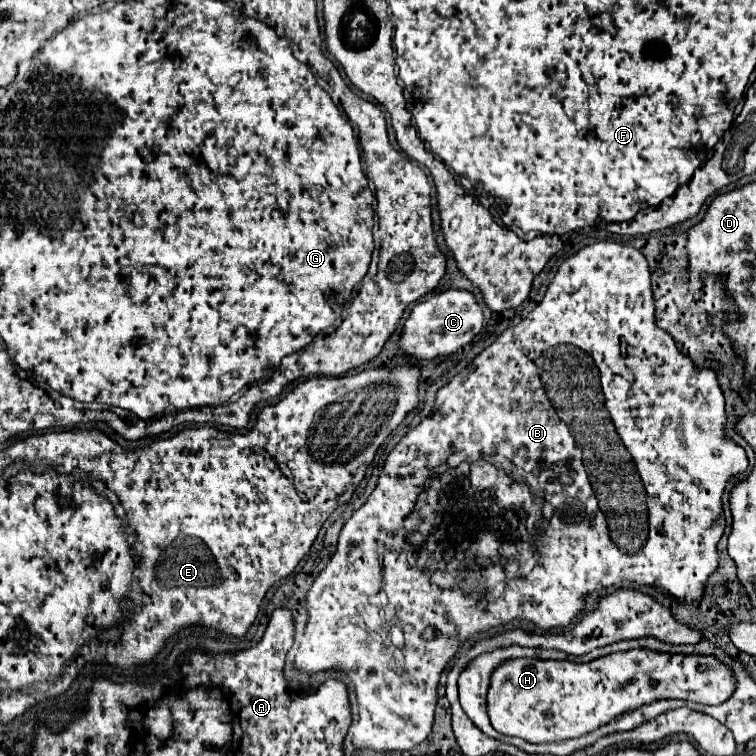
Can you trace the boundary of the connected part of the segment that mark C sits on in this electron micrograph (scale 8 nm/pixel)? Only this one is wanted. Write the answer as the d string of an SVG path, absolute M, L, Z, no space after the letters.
M447 290L433 294L431 298L413 306L411 316L405 322L399 348L405 354L417 356L419 360L429 360L435 356L447 356L469 344L483 326L483 310L475 296L467 290Z

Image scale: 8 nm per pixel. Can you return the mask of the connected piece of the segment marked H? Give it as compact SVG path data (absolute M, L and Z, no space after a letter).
M635 648L625 652L613 652L591 662L557 660L543 664L539 658L511 658L501 662L491 674L487 692L487 714L491 726L507 736L517 736L527 742L555 742L567 738L579 738L609 720L621 716L627 710L651 704L661 698L681 698L697 704L723 704L735 690L735 676L729 666L719 662L711 654L669 654L647 648Z

